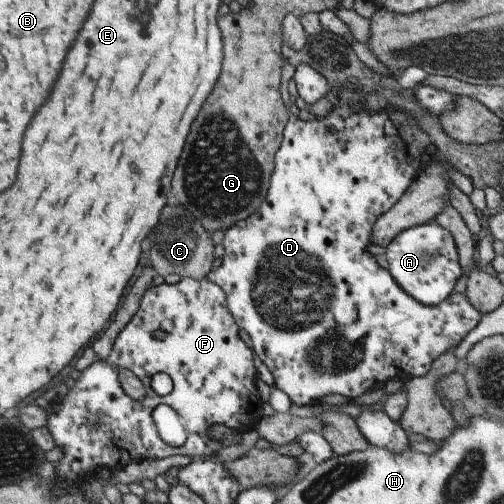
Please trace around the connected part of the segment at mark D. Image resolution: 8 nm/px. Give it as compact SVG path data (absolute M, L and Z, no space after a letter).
M356 84L344 86L336 91L338 103L332 104L331 111L326 116L315 117L310 121L303 121L291 114L283 131L282 144L275 154L275 168L264 202L252 215L239 220L230 228L225 229L222 240L224 255L222 265L217 270L211 270L207 276L210 282L220 285L226 294L228 310L232 314L239 328L245 329L252 339L252 350L257 362L264 363L273 374L274 387L284 392L293 406L311 406L321 403L324 396L338 394L351 399L361 396L366 391L384 386L392 378L402 380L423 377L430 372L432 362L459 345L463 338L480 321L480 314L464 294L452 294L436 306L428 306L415 301L398 286L388 272L378 264L376 258L368 251L371 242L372 228L382 214L386 214L407 192L419 171L426 165L430 151L436 146L428 138L424 130L418 128L418 122L406 112L393 108L390 104L382 104L379 111L370 112L365 106L366 94L358 90Z

